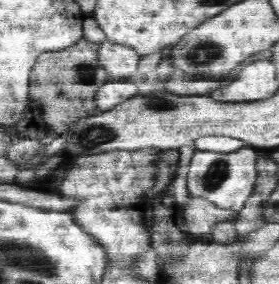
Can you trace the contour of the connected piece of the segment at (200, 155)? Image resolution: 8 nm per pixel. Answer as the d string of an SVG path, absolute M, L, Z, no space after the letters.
M251 146L243 147L233 152L213 152L211 150L197 150L192 156L192 161L188 166L188 173L186 176L186 187L188 192L195 196L200 196L222 211L229 211L231 215L235 216L248 202L249 197L254 193L256 185L256 158L255 152L251 150Z

